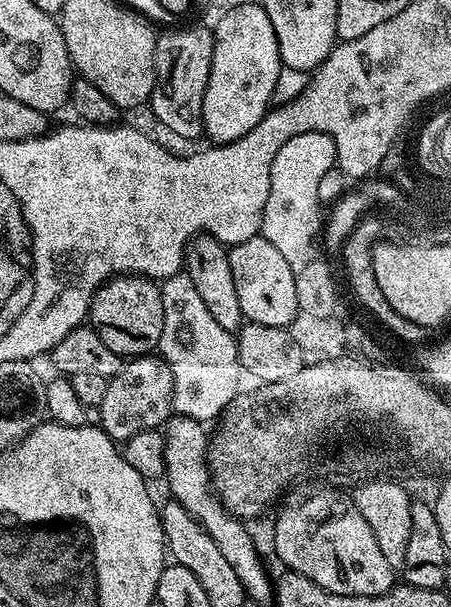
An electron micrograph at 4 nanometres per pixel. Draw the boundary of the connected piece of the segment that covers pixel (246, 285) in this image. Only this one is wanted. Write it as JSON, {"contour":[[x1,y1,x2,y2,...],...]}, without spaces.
{"contour":[[261,234,241,243,231,244,228,252,230,273,234,273,234,289,238,289,238,302,242,304,245,320,258,325,291,328,297,322,298,297,295,295,295,270,266,241]]}

